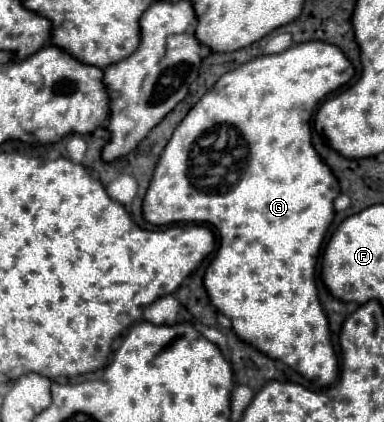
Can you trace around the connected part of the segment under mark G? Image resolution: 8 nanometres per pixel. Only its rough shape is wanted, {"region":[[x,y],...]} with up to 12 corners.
{"region":[[342,50],[224,74],[142,204],[206,222],[240,340],[320,389],[314,272],[340,186],[312,148]]}

